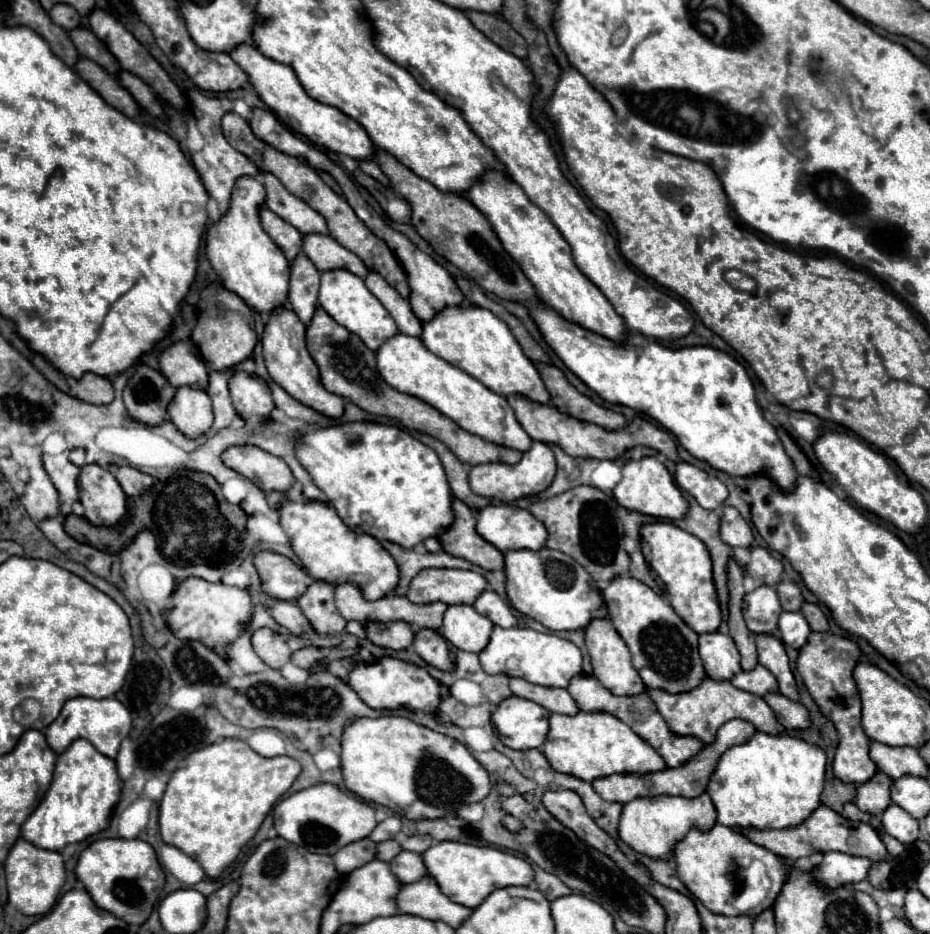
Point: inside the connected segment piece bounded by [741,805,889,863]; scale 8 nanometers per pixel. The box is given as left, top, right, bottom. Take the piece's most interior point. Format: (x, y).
(824, 830)

